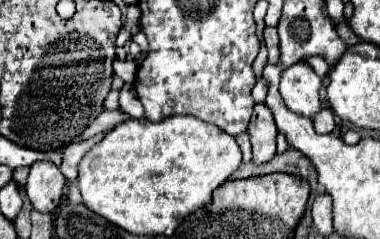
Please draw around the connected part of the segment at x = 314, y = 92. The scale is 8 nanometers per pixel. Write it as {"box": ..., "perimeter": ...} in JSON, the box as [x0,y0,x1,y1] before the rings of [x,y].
{"box":[280,60,322,118],"perimeter":[[[298,60],[282,72],[280,94],[286,106],[306,118],[314,118],[320,112],[320,88],[322,78],[314,74],[306,60]]]}

